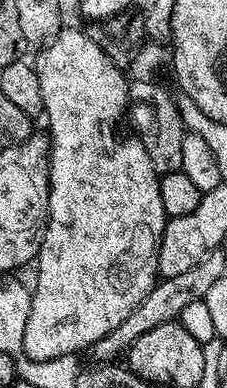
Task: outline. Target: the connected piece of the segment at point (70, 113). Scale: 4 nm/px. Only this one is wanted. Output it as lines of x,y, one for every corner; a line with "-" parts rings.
63,28
48,42
51,43
36,58
33,58
33,65
37,72
37,84
41,84
43,114
45,119
47,118
48,128
51,129
51,134
49,133
51,157
49,158
47,227
43,230
43,239
39,249
37,259
39,271
35,274
35,286
33,285
31,296
32,308
25,326
22,351
32,362
51,361
55,357
66,354
78,355
79,350
90,351
92,344
101,340
101,336
113,332
113,328
117,328
117,324
121,324
121,320
125,320
125,316
129,316
129,312
133,312
133,308
137,308
137,304
141,304
141,300
145,300
145,296
149,296
149,292
155,287
159,278
159,235
162,234
165,225
165,215
159,195
160,175
156,173
150,162
143,143
135,136
118,138
115,135
115,125
122,118
124,121
129,110
129,82
127,78
123,79
124,71
118,70
113,64
113,60
109,60
109,56
105,56
105,52
101,52
101,48
95,43
94,37
90,33
82,34
79,30

